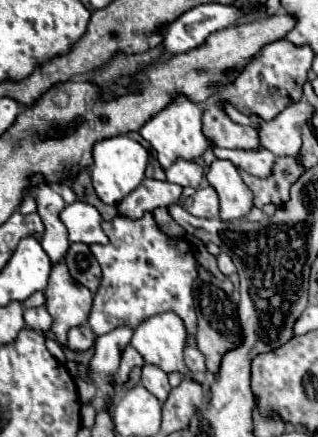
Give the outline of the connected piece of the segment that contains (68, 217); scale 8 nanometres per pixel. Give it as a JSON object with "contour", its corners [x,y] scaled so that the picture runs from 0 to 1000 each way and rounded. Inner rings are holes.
{"contour":[[[233,460],[226,469],[208,469],[189,487],[195,510],[214,524],[214,542],[226,556],[314,556],[333,561],[340,542],[327,538],[314,510],[321,497],[302,483],[302,474],[264,465],[264,460]]]}

